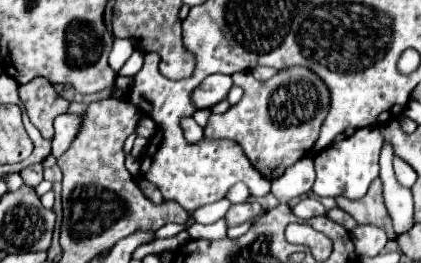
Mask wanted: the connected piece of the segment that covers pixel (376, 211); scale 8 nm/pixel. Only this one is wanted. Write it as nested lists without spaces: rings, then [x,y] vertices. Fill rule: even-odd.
[[[379,177],[371,183],[368,193],[360,201],[350,201],[344,197],[338,197],[338,207],[350,213],[358,223],[376,225],[390,233],[390,217],[386,215],[386,207],[383,200],[383,186]]]

